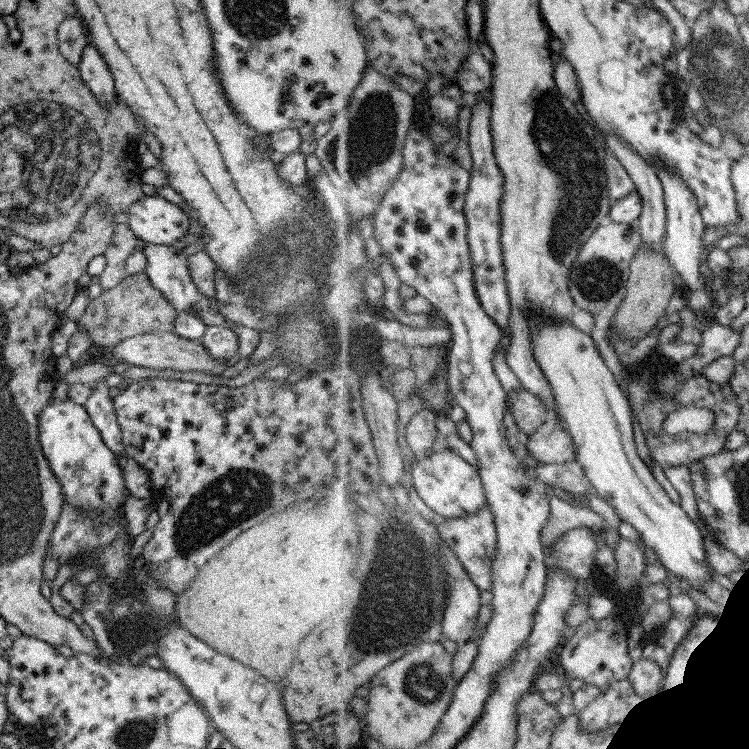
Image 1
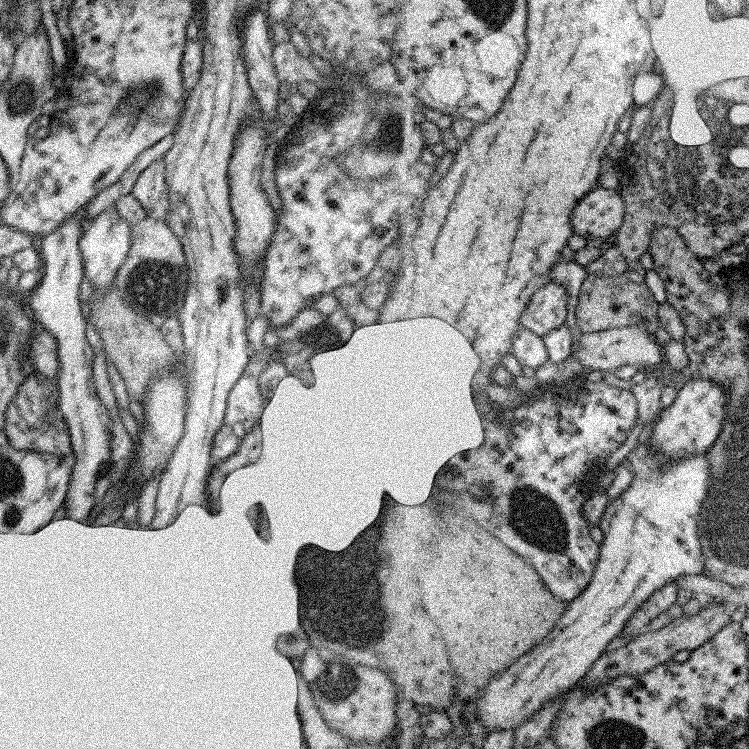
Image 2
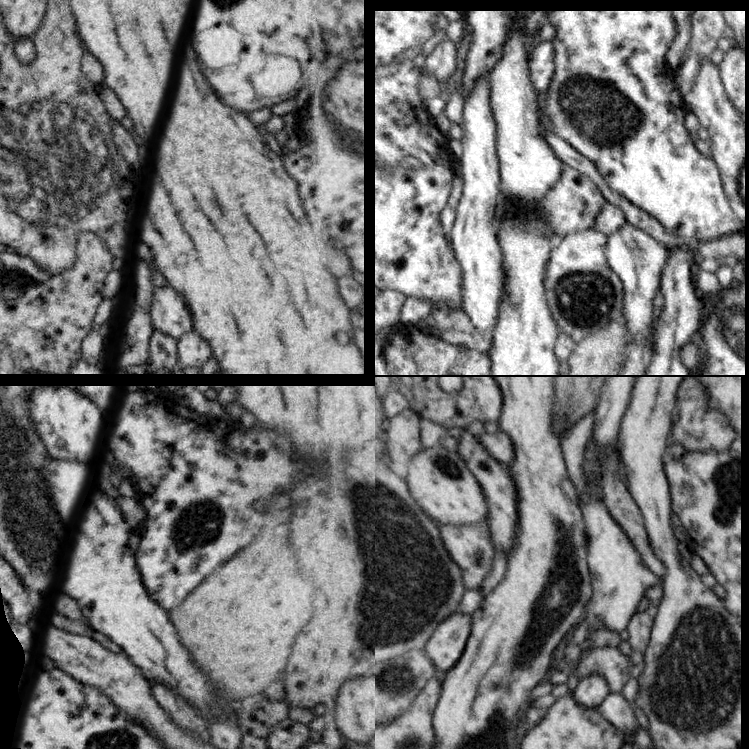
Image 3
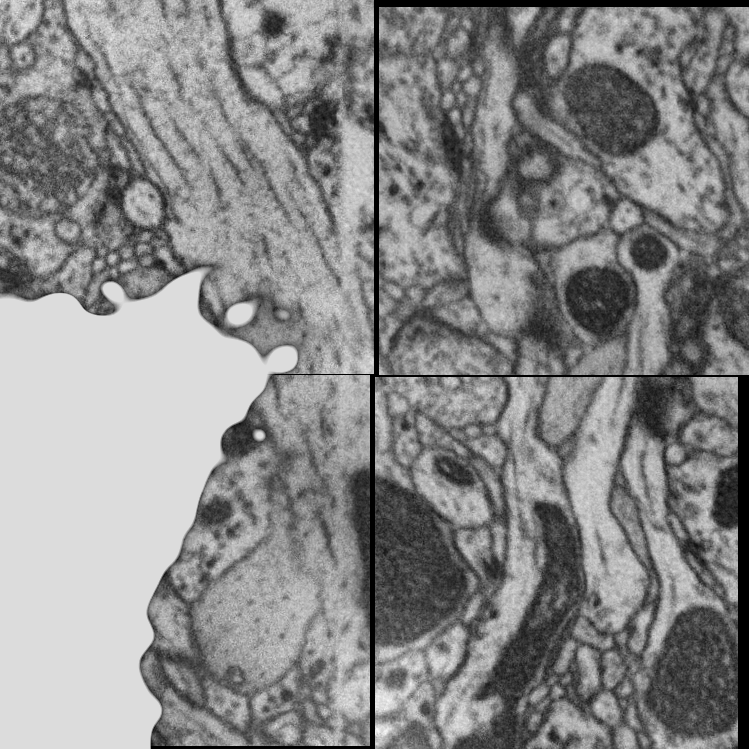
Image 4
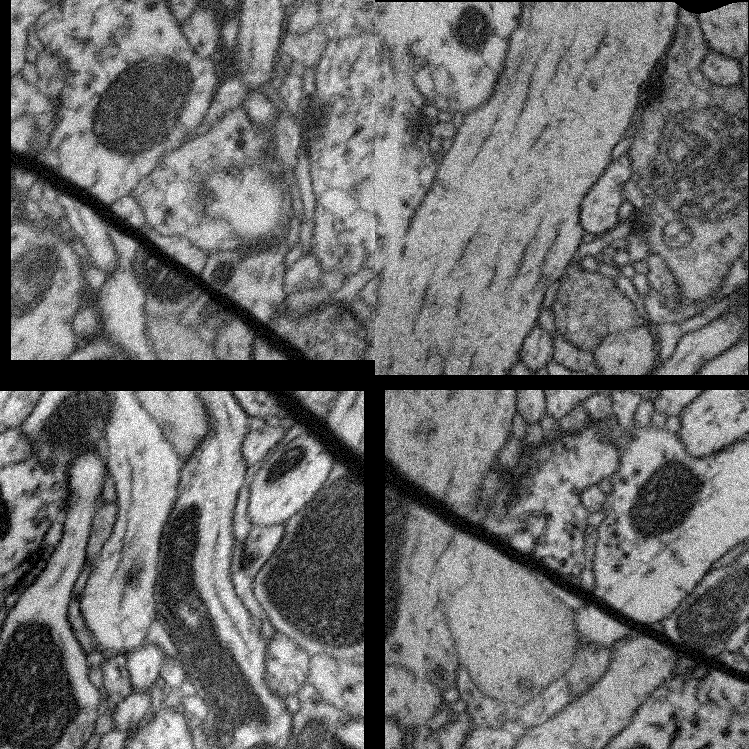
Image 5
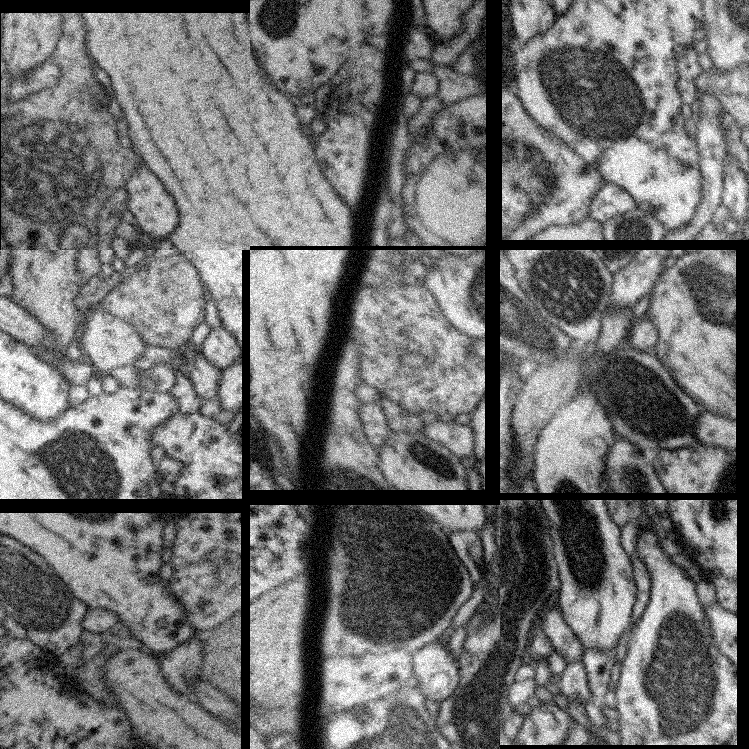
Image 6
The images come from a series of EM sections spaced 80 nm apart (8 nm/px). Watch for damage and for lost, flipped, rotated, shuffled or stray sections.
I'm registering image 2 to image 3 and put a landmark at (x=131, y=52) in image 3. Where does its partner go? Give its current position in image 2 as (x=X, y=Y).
(x=626, y=47)

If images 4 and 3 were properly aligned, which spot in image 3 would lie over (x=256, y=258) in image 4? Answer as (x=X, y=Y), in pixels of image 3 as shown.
(x=230, y=254)

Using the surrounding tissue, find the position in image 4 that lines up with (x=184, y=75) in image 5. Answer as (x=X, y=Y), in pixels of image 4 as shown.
(x=569, y=82)

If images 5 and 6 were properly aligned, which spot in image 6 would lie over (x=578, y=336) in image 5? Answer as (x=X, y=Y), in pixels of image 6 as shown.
(x=171, y=327)

